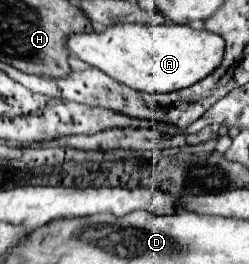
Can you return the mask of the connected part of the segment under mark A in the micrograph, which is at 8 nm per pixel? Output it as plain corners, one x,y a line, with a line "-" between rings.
123,23
105,27
103,31
71,33
65,41
65,47
81,61
101,69
131,89
147,93
169,93
185,89
217,69
223,59
225,41
211,31
193,29
189,25

